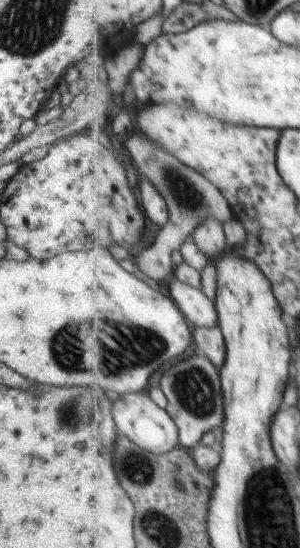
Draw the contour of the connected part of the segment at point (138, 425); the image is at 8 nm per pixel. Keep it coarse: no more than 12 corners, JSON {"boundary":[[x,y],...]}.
{"boundary":[[148,389],[115,396],[120,432],[145,451],[180,445],[178,423]]}

